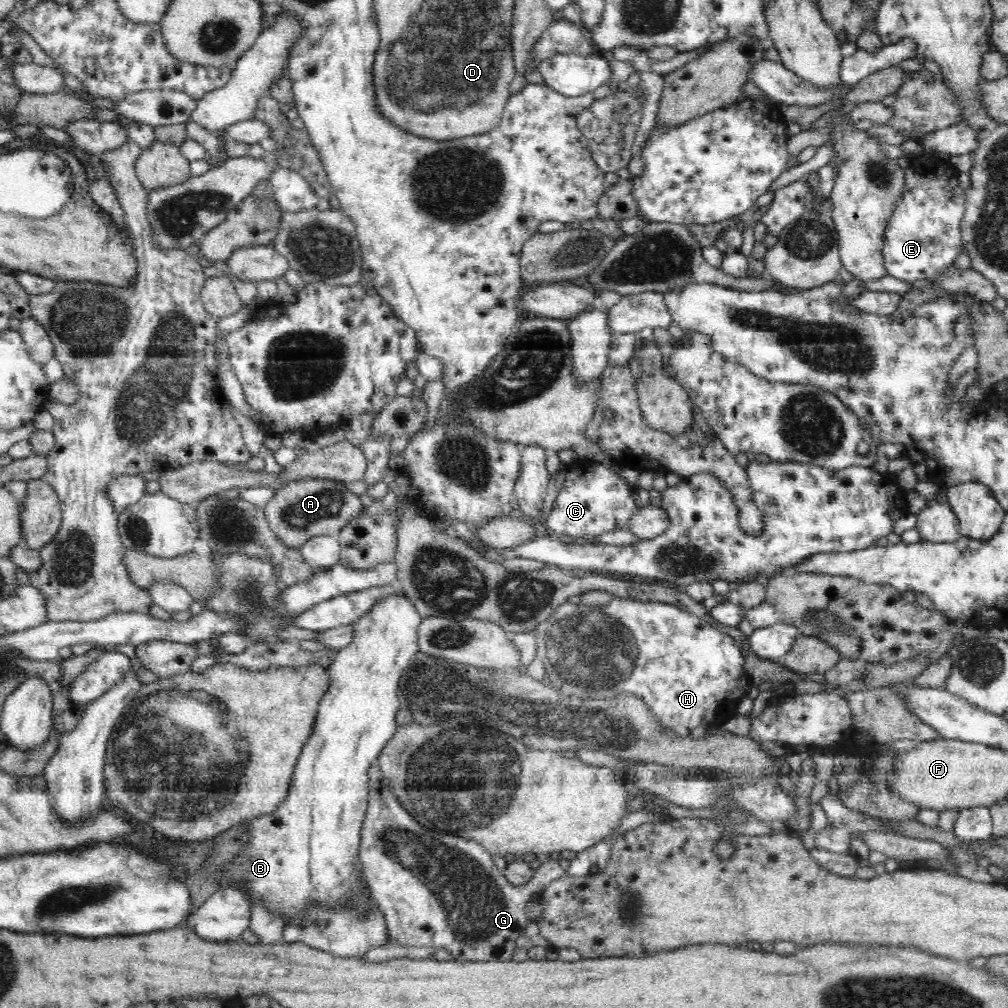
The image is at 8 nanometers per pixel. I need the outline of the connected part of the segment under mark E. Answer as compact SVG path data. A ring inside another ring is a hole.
M938 155L931 159L916 156L903 170L905 192L886 224L882 254L887 274L909 283L934 278L965 252L960 223L966 196L958 182L958 171Z

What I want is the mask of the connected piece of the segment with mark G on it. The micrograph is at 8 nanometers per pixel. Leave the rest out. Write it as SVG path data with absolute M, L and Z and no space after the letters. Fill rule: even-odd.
M374 763L370 765L369 771L369 803L365 814L365 819L361 828L361 845L359 848L359 860L363 864L363 876L367 882L368 890L372 894L372 899L376 901L376 905L384 914L386 920L387 930L392 940L396 941L400 946L410 947L433 947L434 949L444 949L448 951L453 960L460 962L488 962L488 961L510 961L515 952L516 940L524 935L527 924L527 905L531 902L532 894L540 894L549 886L554 880L559 880L567 876L567 871L560 866L560 862L550 859L541 864L534 872L533 880L530 883L524 884L523 887L510 884L505 878L502 871L496 866L493 861L493 856L482 848L481 844L462 838L456 834L446 834L441 831L428 830L422 825L418 826L418 822L410 813L401 805L397 796L390 790L389 782L386 776L382 774L380 767Z

